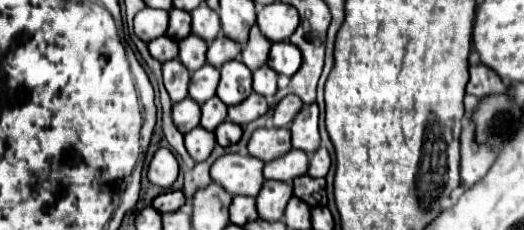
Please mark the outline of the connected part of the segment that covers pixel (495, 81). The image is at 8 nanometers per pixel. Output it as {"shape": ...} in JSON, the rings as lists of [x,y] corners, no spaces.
{"shape":[[[471,65],[469,67],[469,83],[467,83],[467,93],[475,97],[487,97],[495,93],[505,93],[507,87],[499,79],[499,75],[493,69],[487,69],[487,65]]]}

